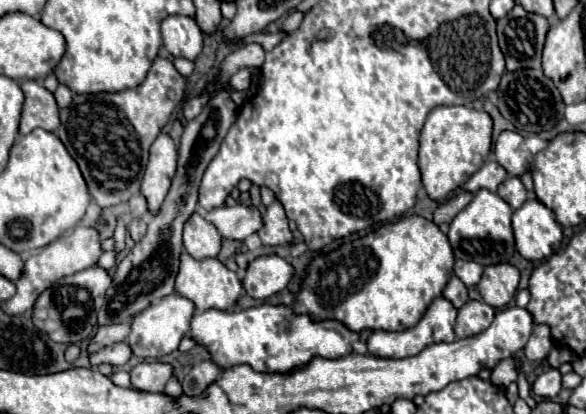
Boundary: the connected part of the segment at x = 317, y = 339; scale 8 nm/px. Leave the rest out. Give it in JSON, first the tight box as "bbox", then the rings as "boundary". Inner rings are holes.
{"bbox":[190,304,358,372],"boundary":[[[268,304],[240,312],[200,312],[192,318],[190,334],[210,350],[212,360],[222,368],[250,364],[258,372],[290,372],[296,366],[308,364],[314,356],[342,358],[352,352],[352,342],[358,340],[358,334],[340,322],[312,322],[308,316],[296,316],[288,306]]]}

